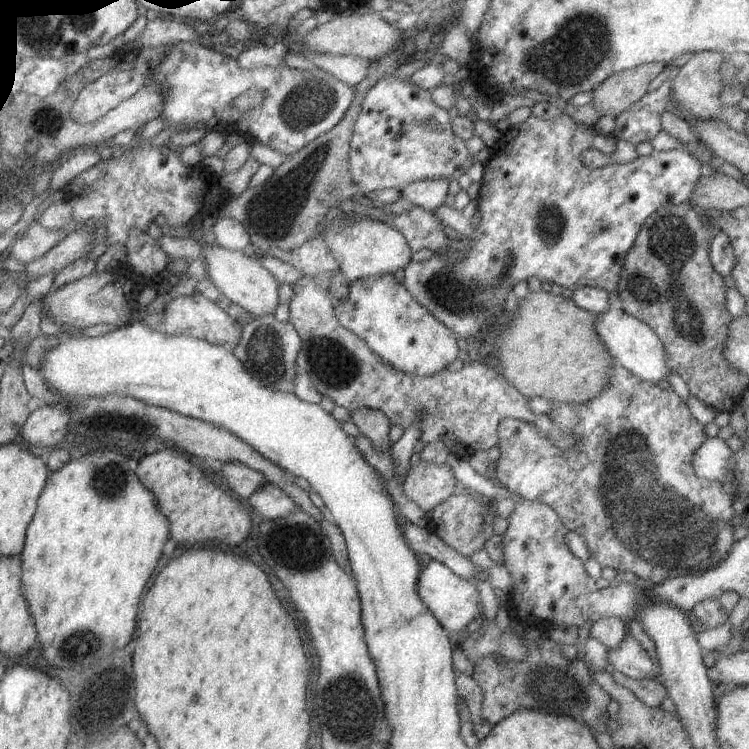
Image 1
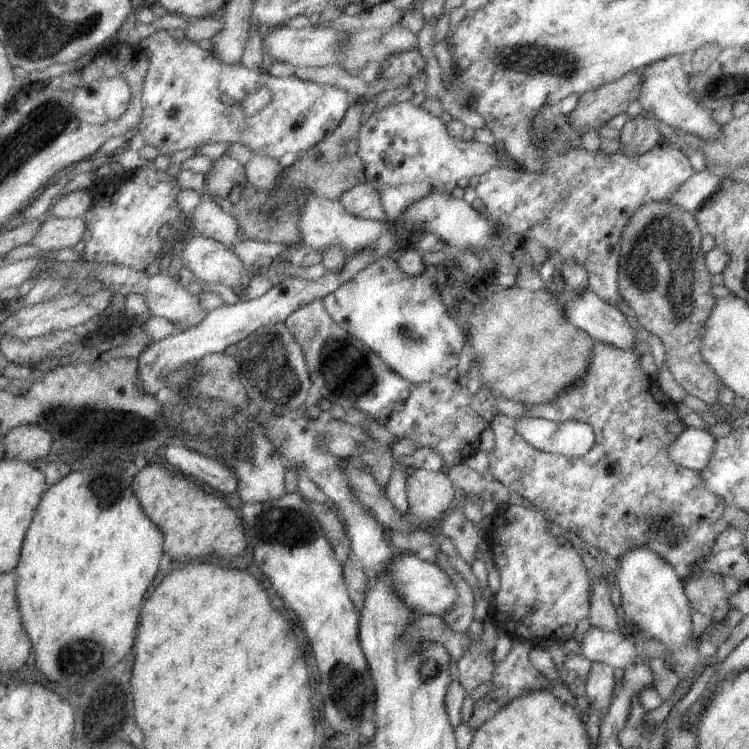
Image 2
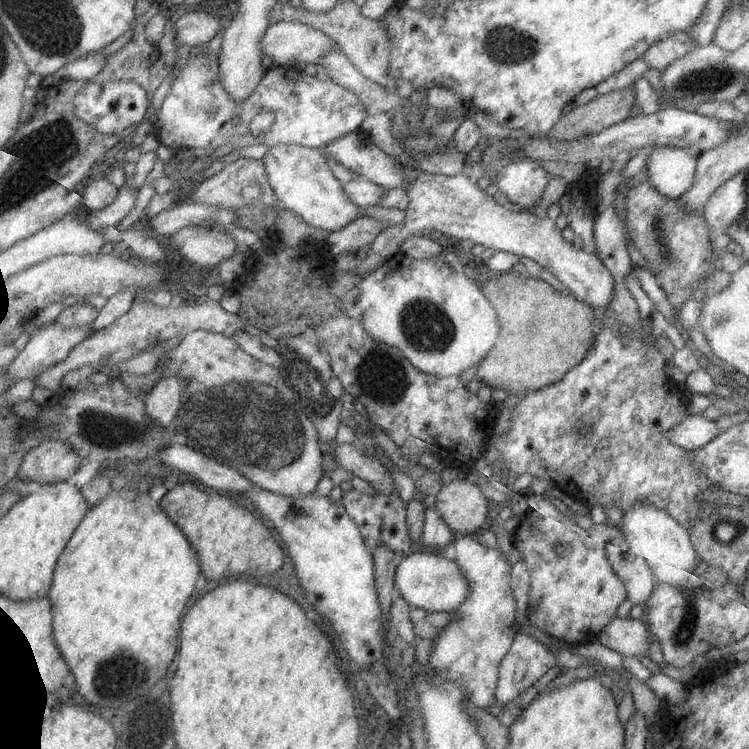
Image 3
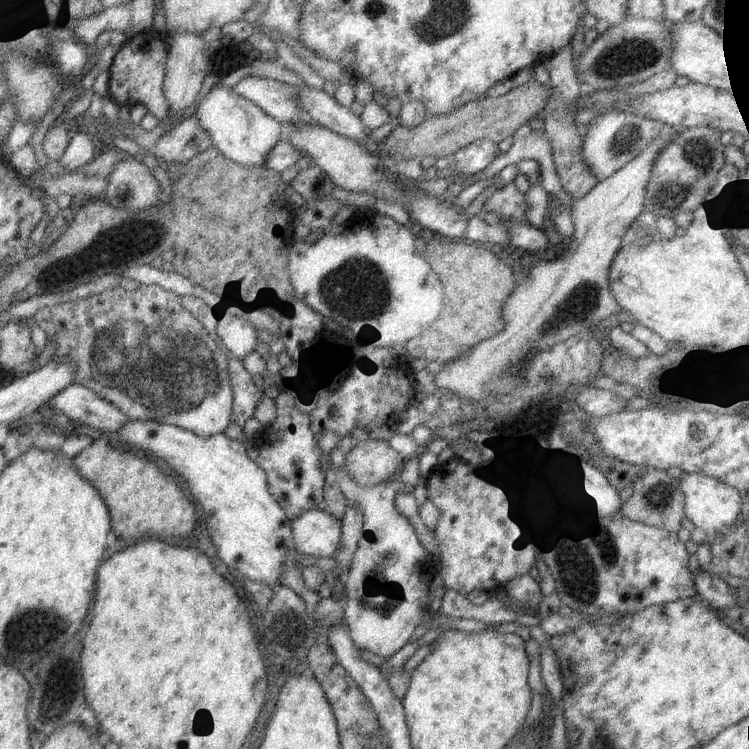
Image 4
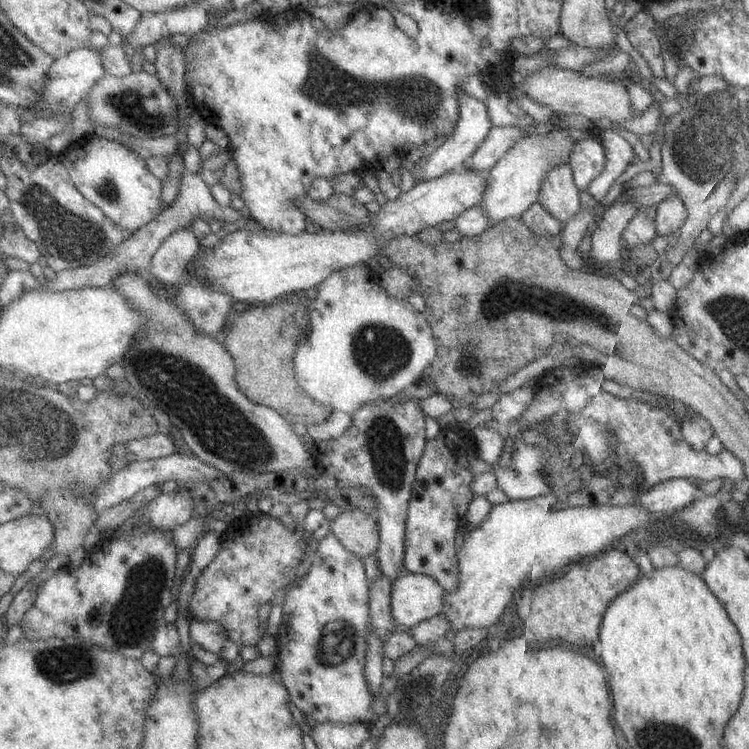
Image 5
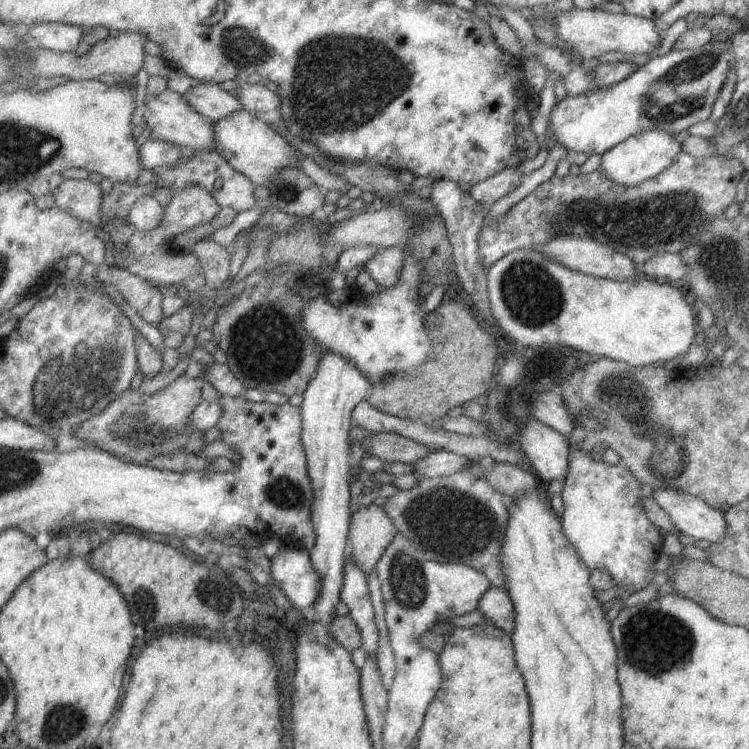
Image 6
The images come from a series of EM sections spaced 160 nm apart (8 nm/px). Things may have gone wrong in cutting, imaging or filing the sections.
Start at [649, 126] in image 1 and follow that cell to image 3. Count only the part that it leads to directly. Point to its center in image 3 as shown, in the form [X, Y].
[622, 389]

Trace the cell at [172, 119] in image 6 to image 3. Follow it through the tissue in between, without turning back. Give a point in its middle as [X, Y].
[303, 183]

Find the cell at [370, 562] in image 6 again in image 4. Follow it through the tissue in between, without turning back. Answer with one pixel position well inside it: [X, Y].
[369, 462]

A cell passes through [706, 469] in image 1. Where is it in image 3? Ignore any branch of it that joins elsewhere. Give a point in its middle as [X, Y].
[693, 432]

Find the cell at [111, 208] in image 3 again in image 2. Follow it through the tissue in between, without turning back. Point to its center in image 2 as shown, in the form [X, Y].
[56, 234]

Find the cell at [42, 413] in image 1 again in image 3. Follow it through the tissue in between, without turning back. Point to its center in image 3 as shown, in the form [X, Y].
[53, 462]

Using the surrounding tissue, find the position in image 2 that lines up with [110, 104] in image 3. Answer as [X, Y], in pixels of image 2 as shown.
[90, 108]

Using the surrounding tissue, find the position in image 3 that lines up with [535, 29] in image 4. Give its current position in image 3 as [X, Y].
[582, 60]

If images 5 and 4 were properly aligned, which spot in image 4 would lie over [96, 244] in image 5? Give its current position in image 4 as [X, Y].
[631, 193]

